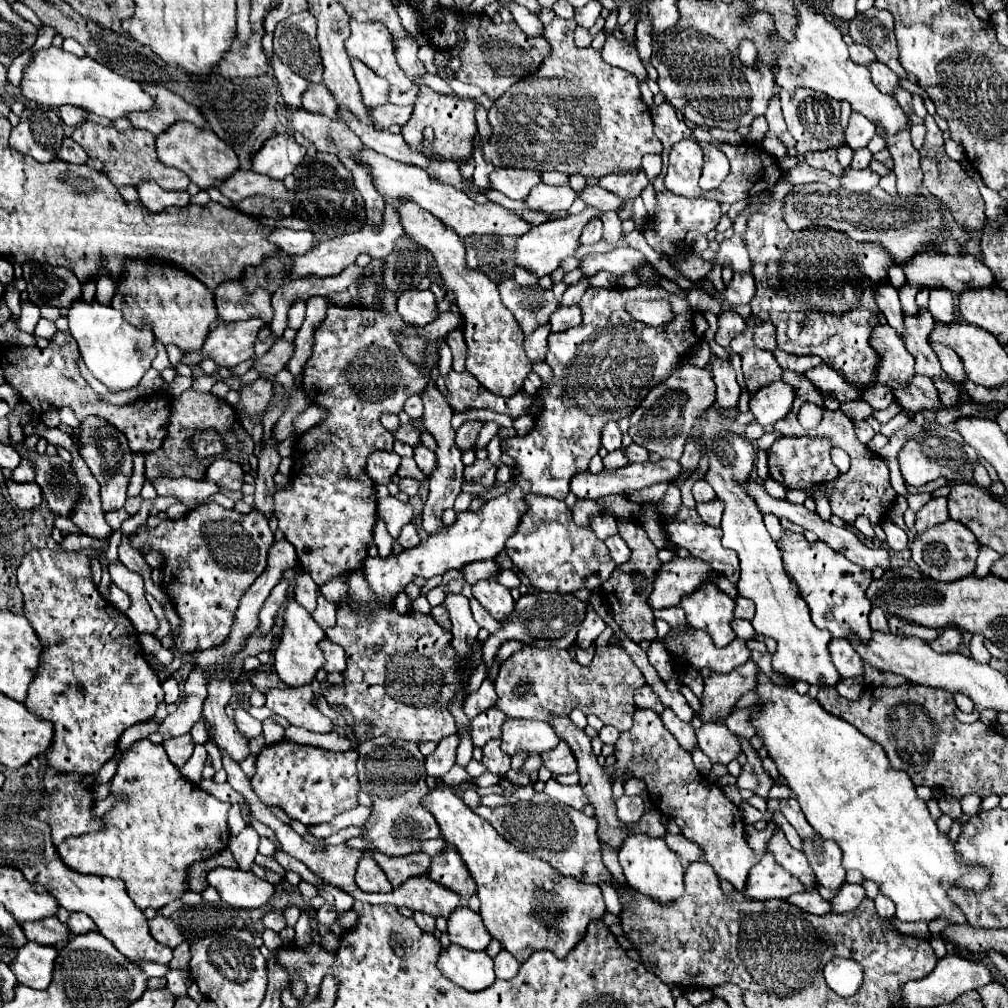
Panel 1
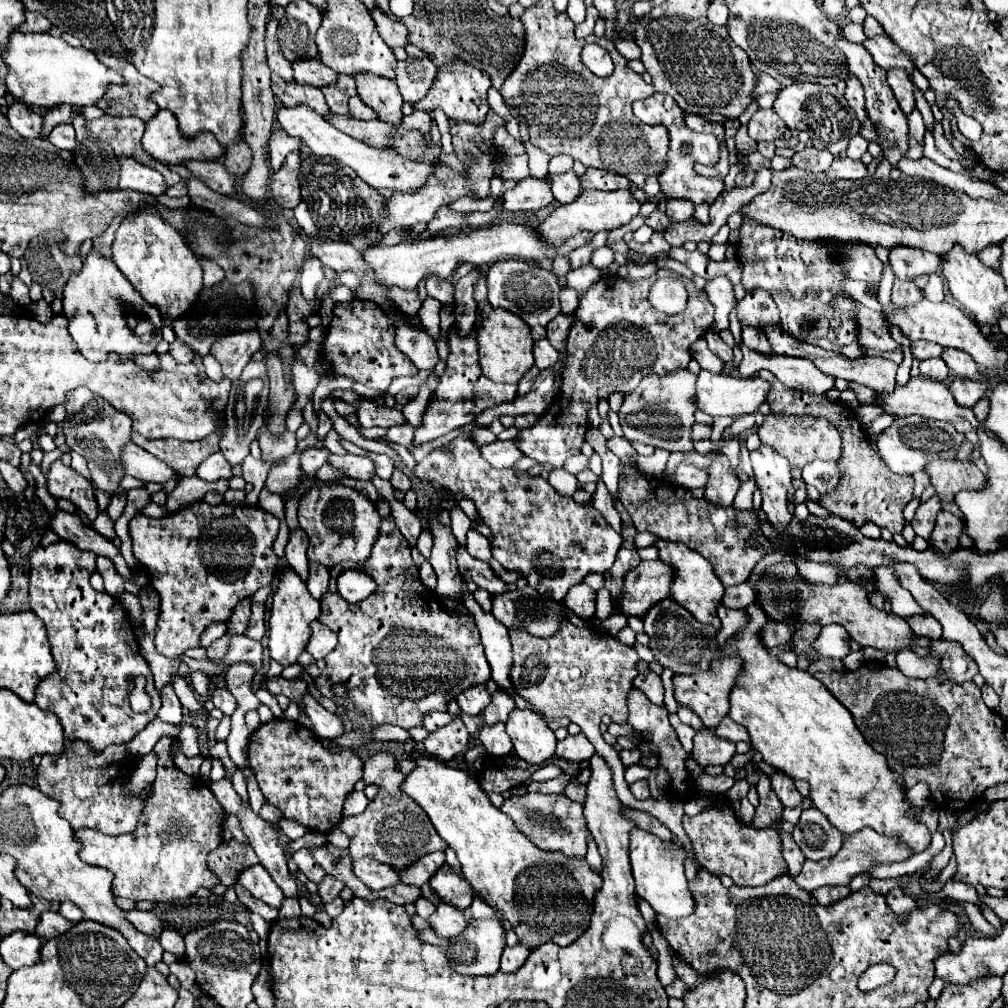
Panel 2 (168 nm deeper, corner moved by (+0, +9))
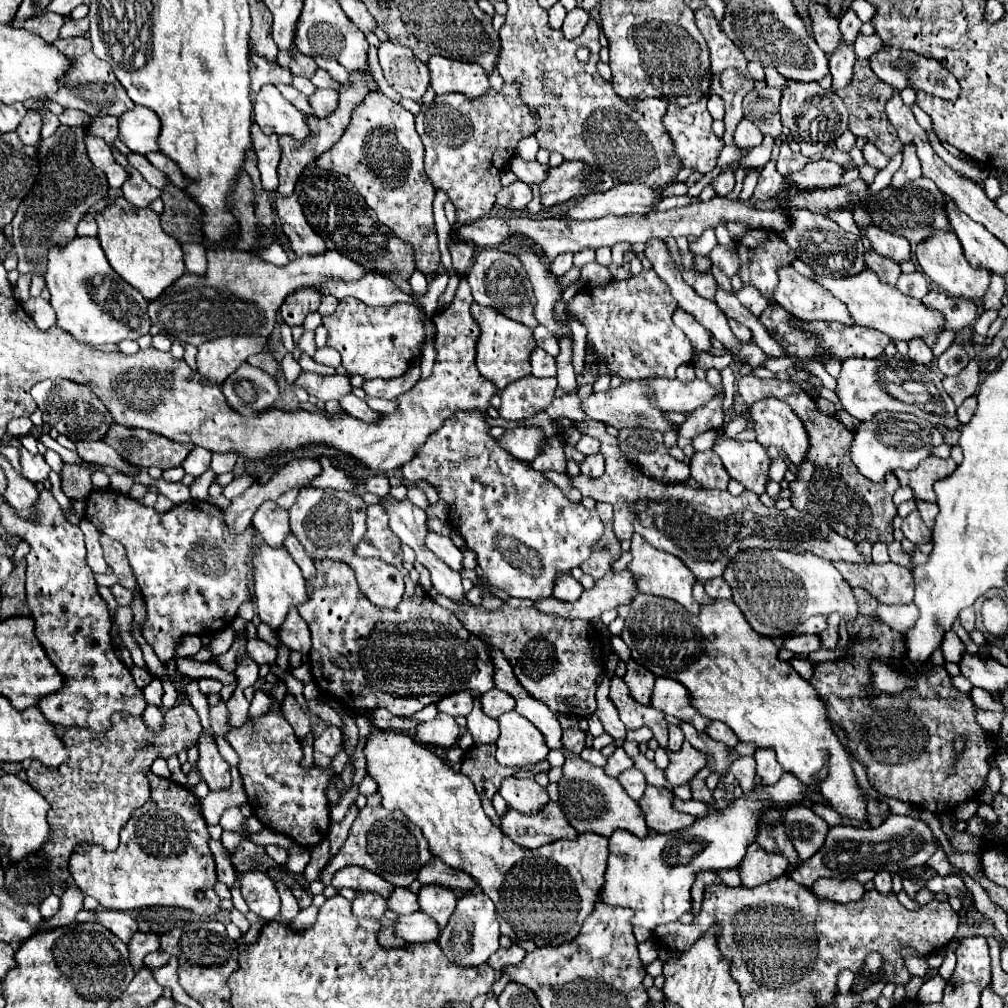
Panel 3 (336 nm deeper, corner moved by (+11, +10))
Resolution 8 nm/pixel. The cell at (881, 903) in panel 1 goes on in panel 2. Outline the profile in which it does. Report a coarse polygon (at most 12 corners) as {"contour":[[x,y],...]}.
{"contour":[[901,888],[891,890],[889,908],[899,916],[919,906],[913,896]]}

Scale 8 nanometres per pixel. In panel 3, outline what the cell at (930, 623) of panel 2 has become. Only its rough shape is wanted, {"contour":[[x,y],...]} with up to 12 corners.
{"contour":[[914,603],[878,605],[876,615],[894,631],[908,631],[918,619]]}

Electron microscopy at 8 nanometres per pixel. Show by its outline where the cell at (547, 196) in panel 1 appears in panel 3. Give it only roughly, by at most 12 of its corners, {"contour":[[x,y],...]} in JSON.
{"contour":[[522,181],[502,187],[496,205],[526,209],[532,189]]}

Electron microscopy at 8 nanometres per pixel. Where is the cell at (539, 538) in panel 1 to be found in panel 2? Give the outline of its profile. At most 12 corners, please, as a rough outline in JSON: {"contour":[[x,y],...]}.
{"contour":[[471,432],[415,476],[471,500],[491,554],[563,602],[621,548],[591,504],[491,468]]}

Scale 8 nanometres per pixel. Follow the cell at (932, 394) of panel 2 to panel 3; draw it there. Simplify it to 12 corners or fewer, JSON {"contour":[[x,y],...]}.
{"contour":[[846,359],[836,389],[858,421],[898,407],[876,375],[876,359]]}

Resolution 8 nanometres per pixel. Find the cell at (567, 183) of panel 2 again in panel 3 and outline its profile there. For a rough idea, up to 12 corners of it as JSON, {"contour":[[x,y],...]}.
{"contour":[[514,157],[512,171],[520,181],[540,185],[550,165]]}

